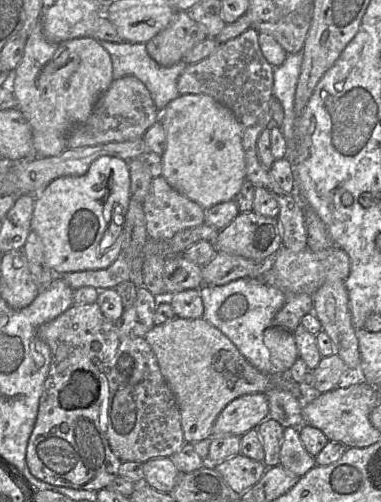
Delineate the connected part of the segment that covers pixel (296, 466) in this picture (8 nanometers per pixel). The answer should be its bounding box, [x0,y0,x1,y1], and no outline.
[279,427,316,477]

